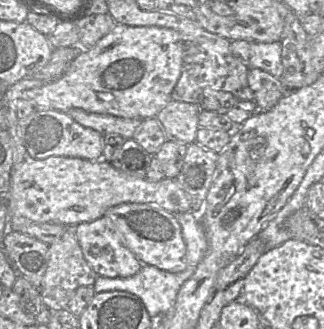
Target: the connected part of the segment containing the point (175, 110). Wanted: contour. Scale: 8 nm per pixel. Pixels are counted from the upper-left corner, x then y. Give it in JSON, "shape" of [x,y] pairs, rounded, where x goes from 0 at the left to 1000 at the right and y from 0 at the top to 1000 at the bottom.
{"shape":[[[528,307],[481,353],[503,386],[519,426],[571,438],[602,435],[614,386],[611,359],[620,334],[611,319]]]}

